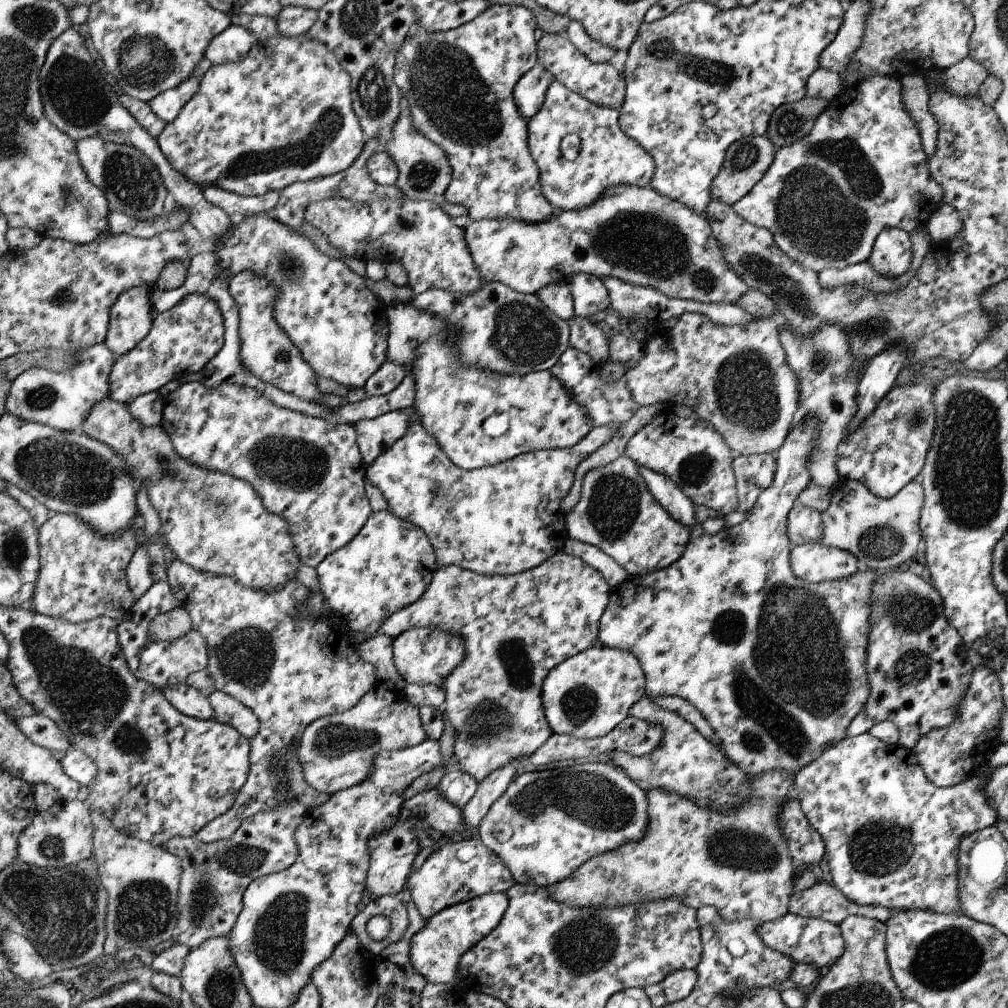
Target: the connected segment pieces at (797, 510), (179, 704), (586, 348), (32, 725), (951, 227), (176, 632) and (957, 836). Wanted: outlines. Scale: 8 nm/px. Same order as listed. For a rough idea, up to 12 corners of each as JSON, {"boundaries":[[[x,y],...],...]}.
{"boundaries":[[[795,501],[787,518],[791,546],[819,542],[818,510]],[[187,682],[162,688],[181,714],[213,719],[208,696]],[[587,317],[567,319],[568,346],[595,364],[607,358],[607,338]],[[45,715],[14,718],[32,741],[54,752],[73,750]],[[941,202],[924,226],[931,242],[954,239],[962,222]],[[177,606],[151,619],[150,642],[170,641],[191,630]],[[867,732],[794,774],[856,905],[955,913],[991,768],[936,787]]]}

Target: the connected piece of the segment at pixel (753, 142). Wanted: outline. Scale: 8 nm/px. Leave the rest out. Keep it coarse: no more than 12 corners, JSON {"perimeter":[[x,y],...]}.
{"perimeter":[[741,137],[724,154],[711,198],[733,205],[771,166],[772,142]]}

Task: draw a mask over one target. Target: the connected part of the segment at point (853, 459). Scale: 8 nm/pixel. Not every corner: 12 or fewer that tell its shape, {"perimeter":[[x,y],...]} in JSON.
{"perimeter":[[938,373],[891,387],[836,446],[840,479],[888,499],[919,476]]}

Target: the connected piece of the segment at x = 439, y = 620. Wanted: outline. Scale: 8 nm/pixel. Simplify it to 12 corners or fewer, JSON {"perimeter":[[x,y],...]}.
{"perimeter":[[562,551],[514,575],[447,565],[388,616],[465,658],[441,686],[478,783],[553,732],[543,679],[597,644],[607,580]]}

